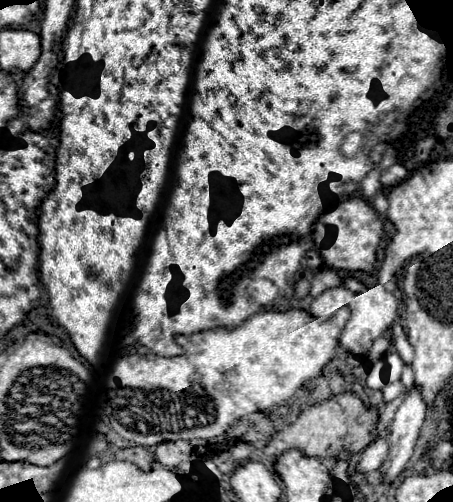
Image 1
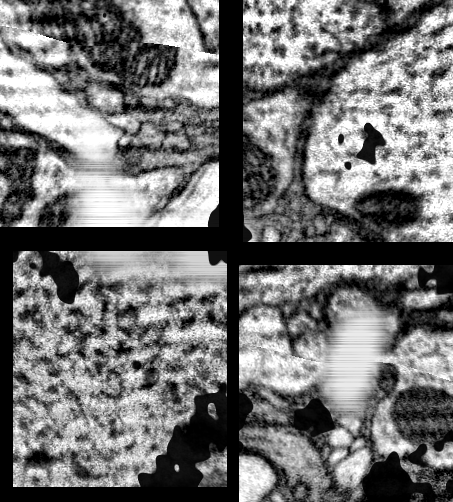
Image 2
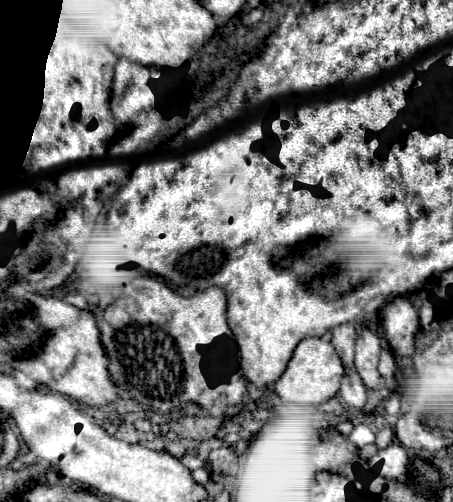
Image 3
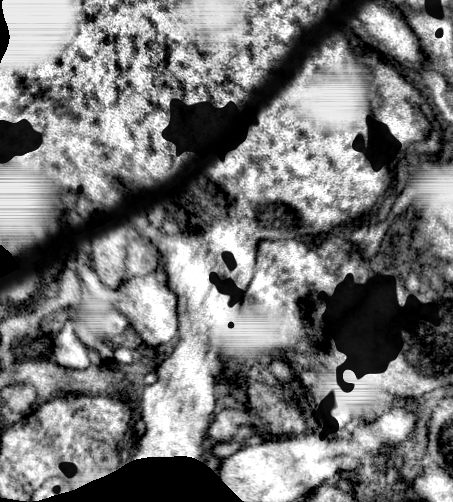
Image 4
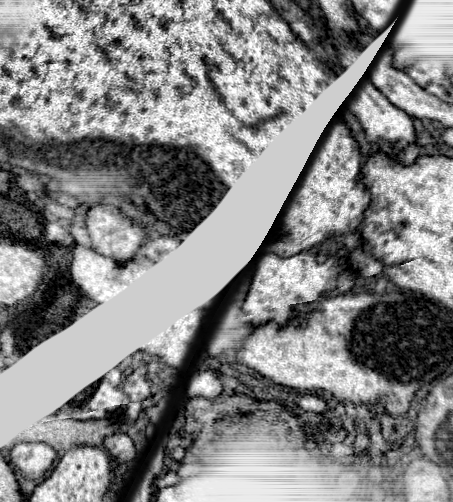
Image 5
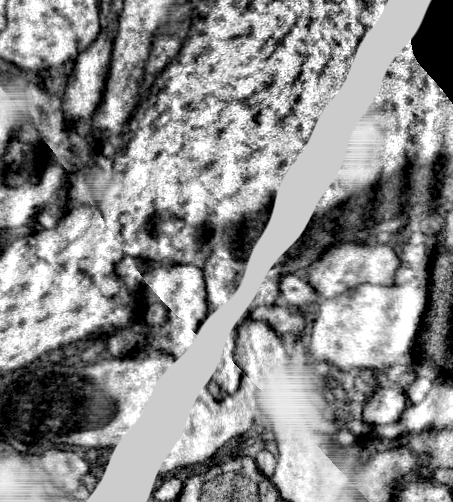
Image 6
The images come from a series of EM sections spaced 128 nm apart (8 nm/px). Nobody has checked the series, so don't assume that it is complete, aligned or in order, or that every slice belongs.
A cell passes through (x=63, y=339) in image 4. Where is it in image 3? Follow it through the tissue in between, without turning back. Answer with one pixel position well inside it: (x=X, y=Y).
(x=392, y=464)

